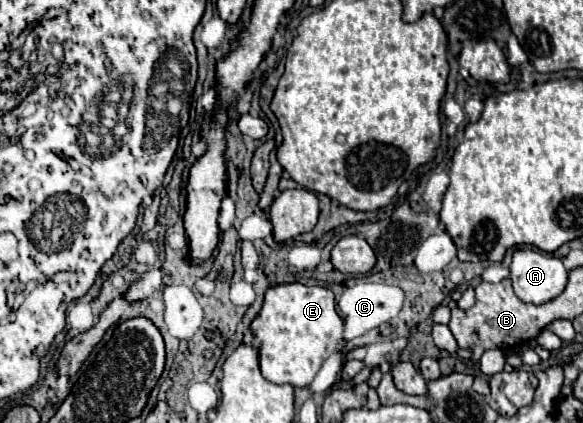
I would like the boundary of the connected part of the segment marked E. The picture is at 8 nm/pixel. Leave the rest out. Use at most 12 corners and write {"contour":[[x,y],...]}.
{"contour":[[268,288],[260,372],[306,388],[342,340],[328,288]]}

